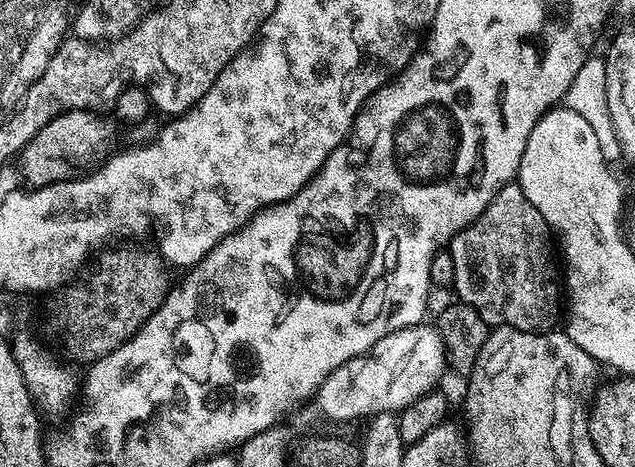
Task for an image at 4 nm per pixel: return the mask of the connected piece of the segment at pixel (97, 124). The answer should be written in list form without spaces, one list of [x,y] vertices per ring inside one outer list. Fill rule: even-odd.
[[[75,109],[50,119],[50,123],[46,123],[46,127],[42,127],[42,131],[38,131],[38,135],[34,135],[34,139],[30,139],[30,143],[26,143],[26,147],[18,154],[18,167],[23,180],[32,187],[53,185],[59,181],[71,181],[99,166],[113,152],[112,140],[116,137],[115,123],[104,116],[108,115],[94,109]]]

